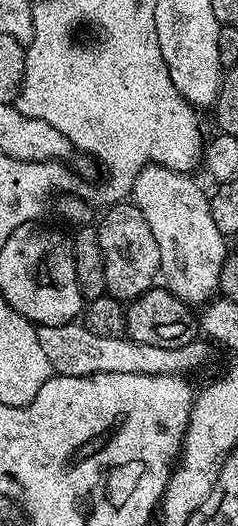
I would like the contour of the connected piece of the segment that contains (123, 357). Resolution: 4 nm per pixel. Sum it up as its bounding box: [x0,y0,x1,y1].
[36,322,208,377]

